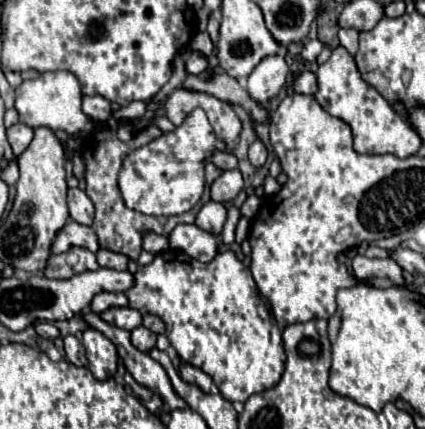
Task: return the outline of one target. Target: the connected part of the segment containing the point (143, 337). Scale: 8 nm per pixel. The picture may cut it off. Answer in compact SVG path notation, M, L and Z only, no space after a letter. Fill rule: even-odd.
M141 325L141 327L137 327L137 329L131 331L131 343L133 343L139 351L149 353L149 351L155 347L155 343L157 343L157 335Z

